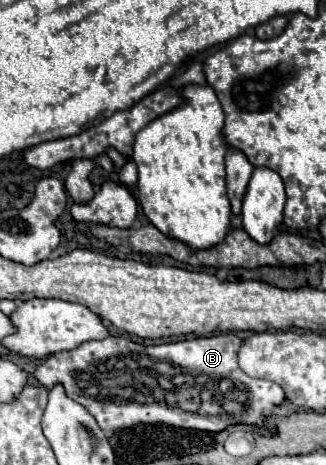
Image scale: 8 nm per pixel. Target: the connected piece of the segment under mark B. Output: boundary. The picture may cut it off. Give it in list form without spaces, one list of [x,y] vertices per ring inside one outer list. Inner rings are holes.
[[[233,333],[147,345],[147,347],[127,337],[107,337],[101,341],[87,341],[71,351],[49,355],[41,365],[37,365],[33,377],[47,391],[51,391],[55,385],[63,385],[67,397],[83,405],[97,419],[99,427],[109,433],[131,429],[141,423],[143,425],[163,423],[169,427],[209,431],[209,433],[221,433],[231,425],[265,427],[267,417],[271,417],[271,407],[279,407],[285,399],[285,393],[277,383],[267,379],[253,379],[241,371],[241,367],[237,365],[237,353],[241,345],[243,339],[239,339]],[[181,403],[211,403],[215,405],[215,409],[213,413],[195,413],[181,409]]]

